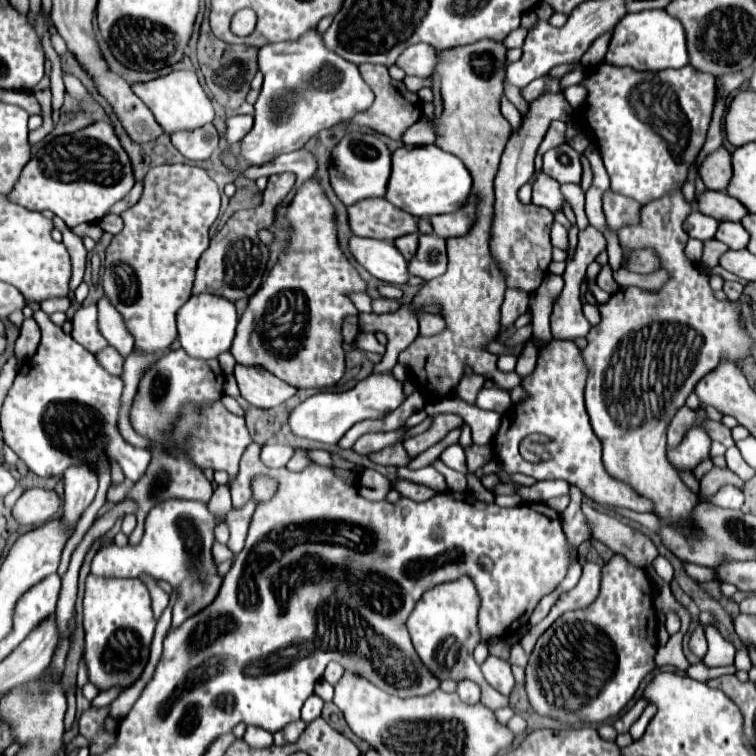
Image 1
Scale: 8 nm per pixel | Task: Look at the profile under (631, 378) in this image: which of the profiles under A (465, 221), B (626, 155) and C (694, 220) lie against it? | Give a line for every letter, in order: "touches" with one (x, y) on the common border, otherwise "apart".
A: apart
B: touches (661, 196)
C: touches (683, 222)

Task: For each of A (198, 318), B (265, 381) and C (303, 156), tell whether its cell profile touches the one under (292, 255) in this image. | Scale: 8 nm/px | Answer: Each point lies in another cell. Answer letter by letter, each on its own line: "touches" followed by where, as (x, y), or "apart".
A: touches (234, 334)
B: touches (270, 372)
C: touches (299, 190)

